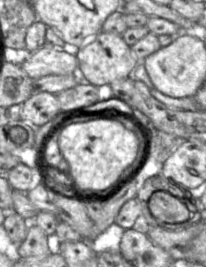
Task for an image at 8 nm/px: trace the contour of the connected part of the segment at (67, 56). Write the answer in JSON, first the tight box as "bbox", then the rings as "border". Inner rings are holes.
{"bbox":[21,45,79,79],"border":[[[44,45],[21,65],[31,79],[47,75],[69,75],[78,72],[77,52],[79,48]]]}

